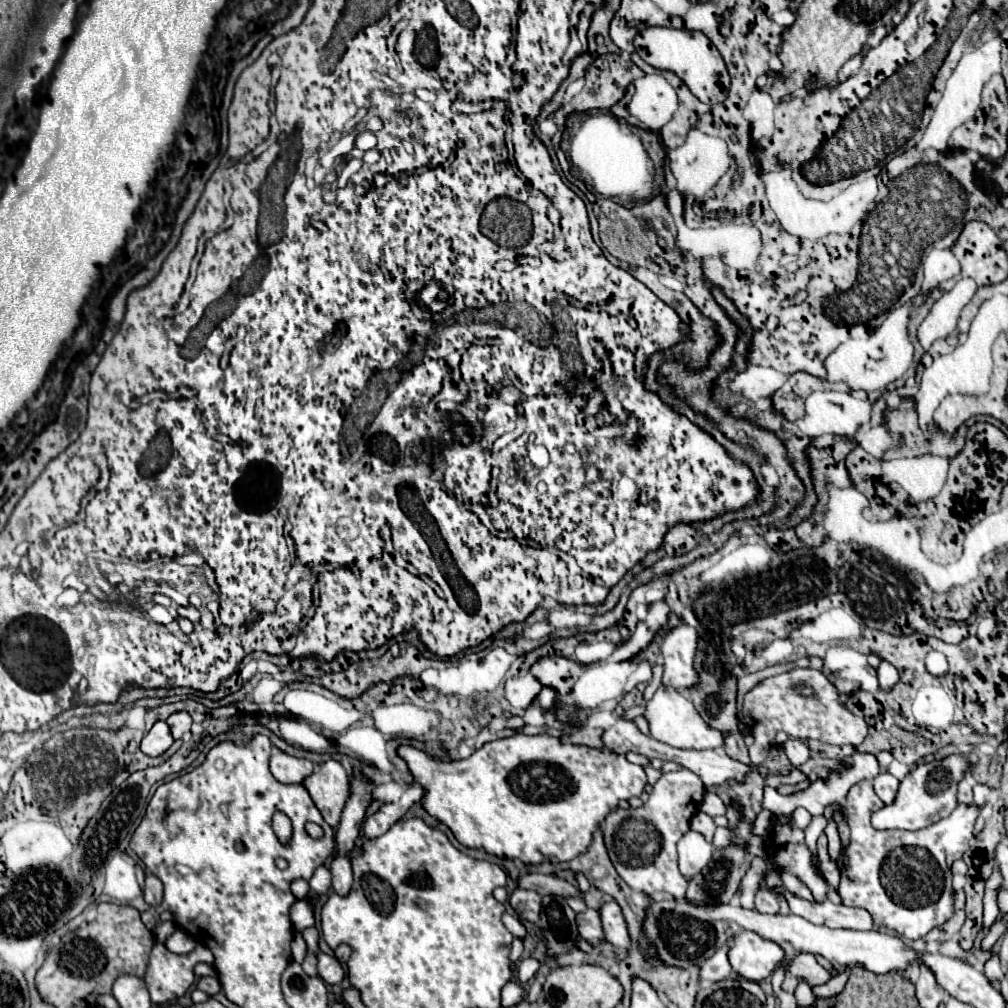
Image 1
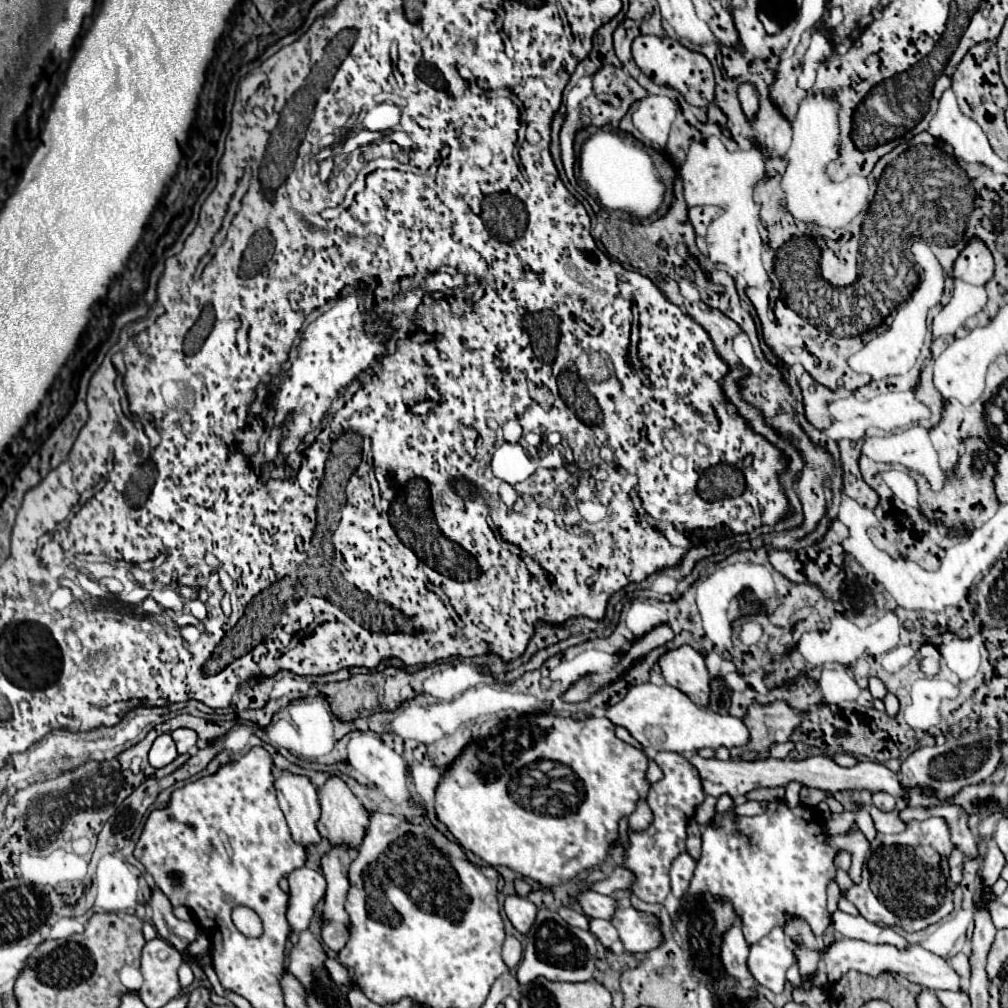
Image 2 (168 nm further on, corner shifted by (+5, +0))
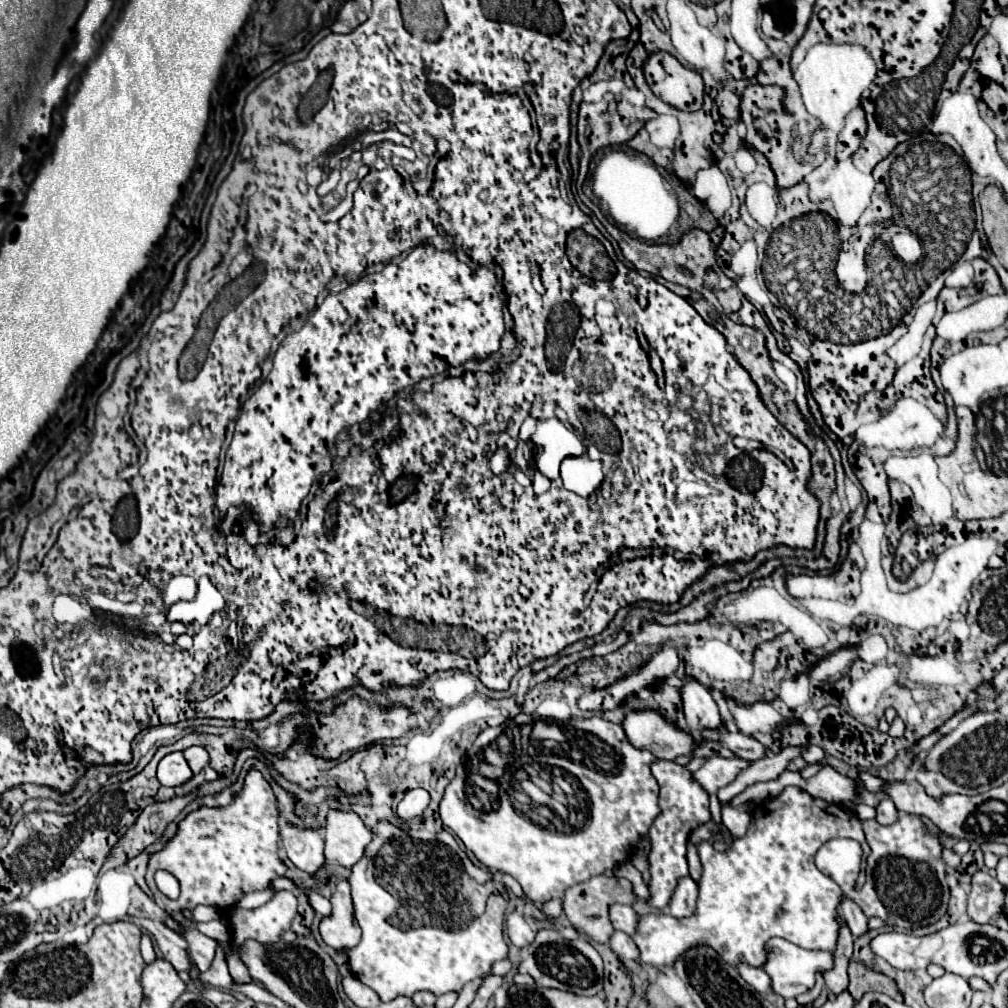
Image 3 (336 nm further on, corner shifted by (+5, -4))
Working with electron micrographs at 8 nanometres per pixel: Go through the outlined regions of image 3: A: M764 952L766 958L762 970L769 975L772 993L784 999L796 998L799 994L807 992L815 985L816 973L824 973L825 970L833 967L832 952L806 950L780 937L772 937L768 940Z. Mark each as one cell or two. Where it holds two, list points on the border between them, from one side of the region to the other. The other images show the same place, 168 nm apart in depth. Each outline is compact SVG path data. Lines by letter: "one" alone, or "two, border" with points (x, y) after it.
A: one

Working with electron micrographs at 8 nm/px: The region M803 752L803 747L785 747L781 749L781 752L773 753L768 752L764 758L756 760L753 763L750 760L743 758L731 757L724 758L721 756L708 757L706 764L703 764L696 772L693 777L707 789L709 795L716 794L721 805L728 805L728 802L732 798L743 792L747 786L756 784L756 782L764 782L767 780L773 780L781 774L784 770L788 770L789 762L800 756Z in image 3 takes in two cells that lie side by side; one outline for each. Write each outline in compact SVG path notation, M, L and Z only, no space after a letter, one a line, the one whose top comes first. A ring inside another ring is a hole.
M800 746L785 747L781 752L768 752L764 758L754 761L751 767L742 770L733 782L716 792L721 805L728 805L732 798L751 784L777 778L781 772L788 770L789 762L800 756L802 752L803 747Z
M721 756L708 757L706 764L703 764L693 777L707 789L709 795L716 794L718 790L733 782L735 778L747 768L751 767L752 762L743 758Z

